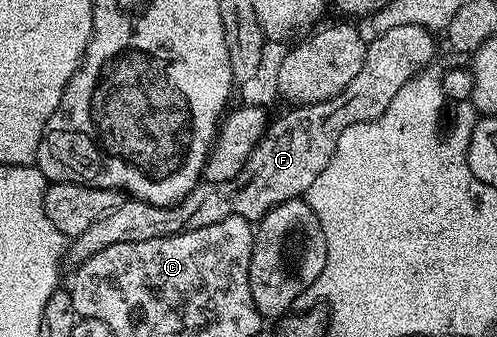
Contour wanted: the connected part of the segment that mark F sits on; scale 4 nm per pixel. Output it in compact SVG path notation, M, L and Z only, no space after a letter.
M402 24L389 30L381 30L375 35L376 39L368 42L368 51L362 60L362 68L358 68L358 76L342 88L334 96L330 96L321 102L312 102L309 106L296 106L288 108L288 111L280 119L269 125L265 135L255 148L250 152L244 166L230 180L221 182L205 182L200 180L195 188L186 197L173 203L172 206L159 206L143 202L141 198L129 197L118 208L106 212L102 217L94 220L84 232L71 239L66 250L66 262L69 267L75 268L90 256L102 252L102 248L110 248L110 244L138 244L138 240L158 240L166 236L181 234L194 228L206 228L206 224L218 224L218 220L226 220L226 216L242 216L249 220L259 220L264 217L267 210L273 210L278 204L292 202L299 196L307 195L310 184L314 182L330 164L334 156L336 142L342 136L342 132L359 122L372 122L386 110L390 100L398 94L398 88L405 86L415 74L420 73L429 65L428 62L435 52L436 46L432 43L433 31L425 26L414 24Z

